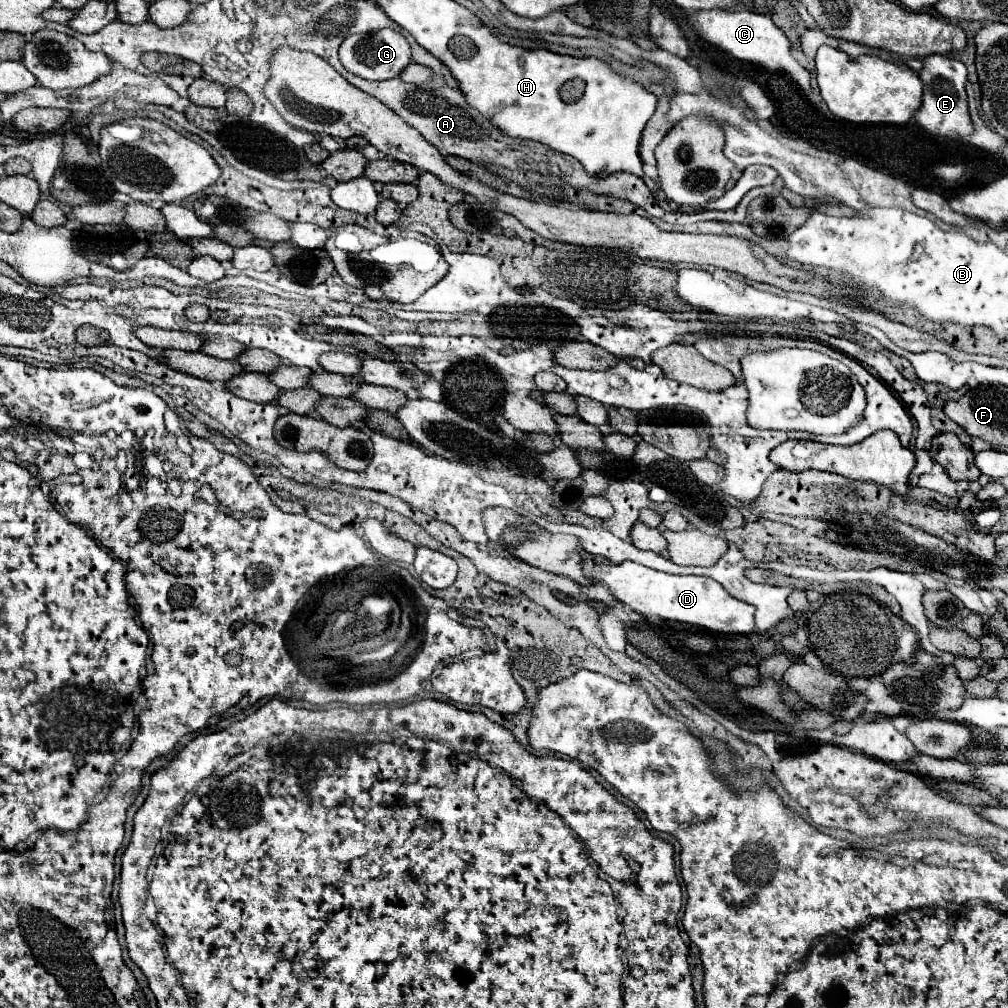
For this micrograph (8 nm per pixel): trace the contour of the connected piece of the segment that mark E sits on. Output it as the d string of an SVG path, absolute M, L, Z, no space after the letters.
M929 55L925 57L925 65L919 71L919 77L925 85L925 91L923 91L923 105L915 113L915 121L931 135L945 139L959 139L973 133L973 123L971 117L967 115L967 93L965 93L967 67L961 61L945 55Z

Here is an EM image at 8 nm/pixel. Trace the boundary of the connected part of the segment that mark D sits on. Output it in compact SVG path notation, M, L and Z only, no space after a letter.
M623 561L621 565L601 565L595 569L595 581L605 583L613 597L643 617L661 617L669 621L681 621L719 633L751 633L755 629L755 607L731 597L717 581L709 577L693 575L669 575L649 569L635 561Z

